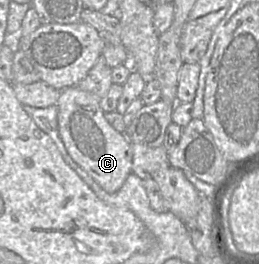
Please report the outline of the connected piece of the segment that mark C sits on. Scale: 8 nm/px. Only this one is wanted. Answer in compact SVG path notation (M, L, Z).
M76 86L61 90L57 101L58 127L60 139L72 160L104 191L113 193L132 172L132 143L106 120L99 98Z

